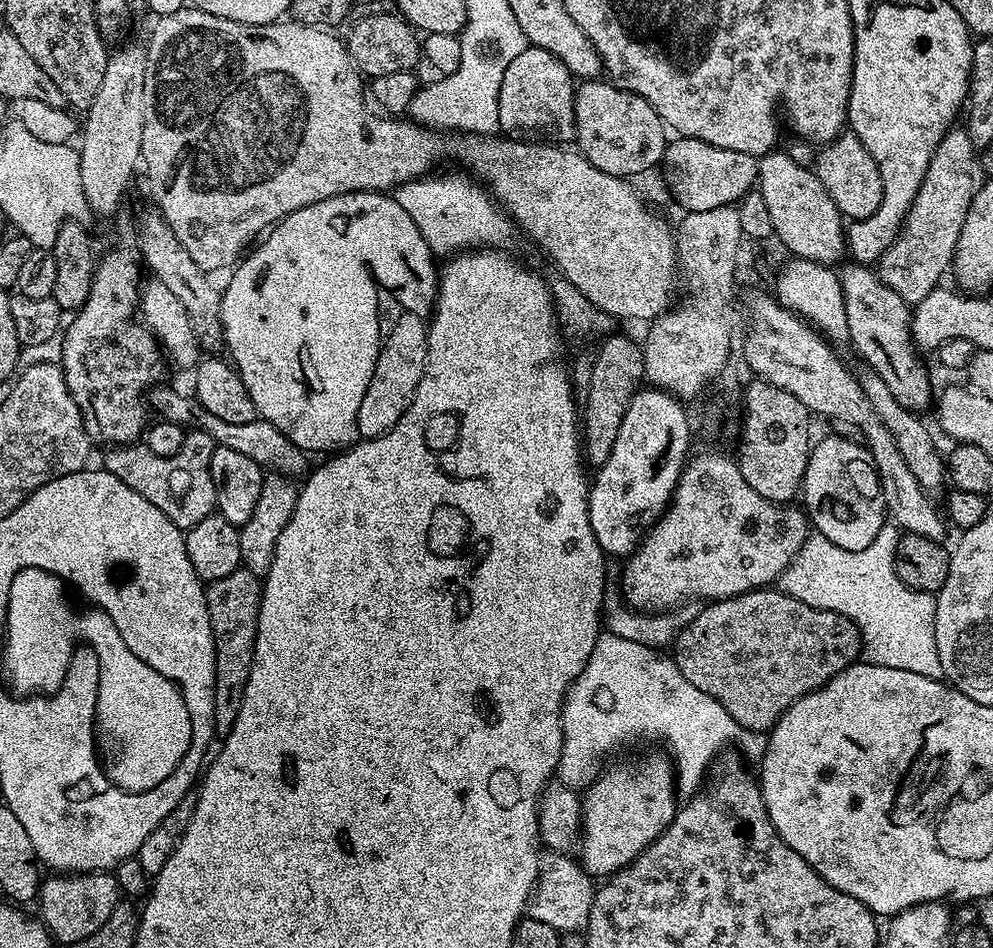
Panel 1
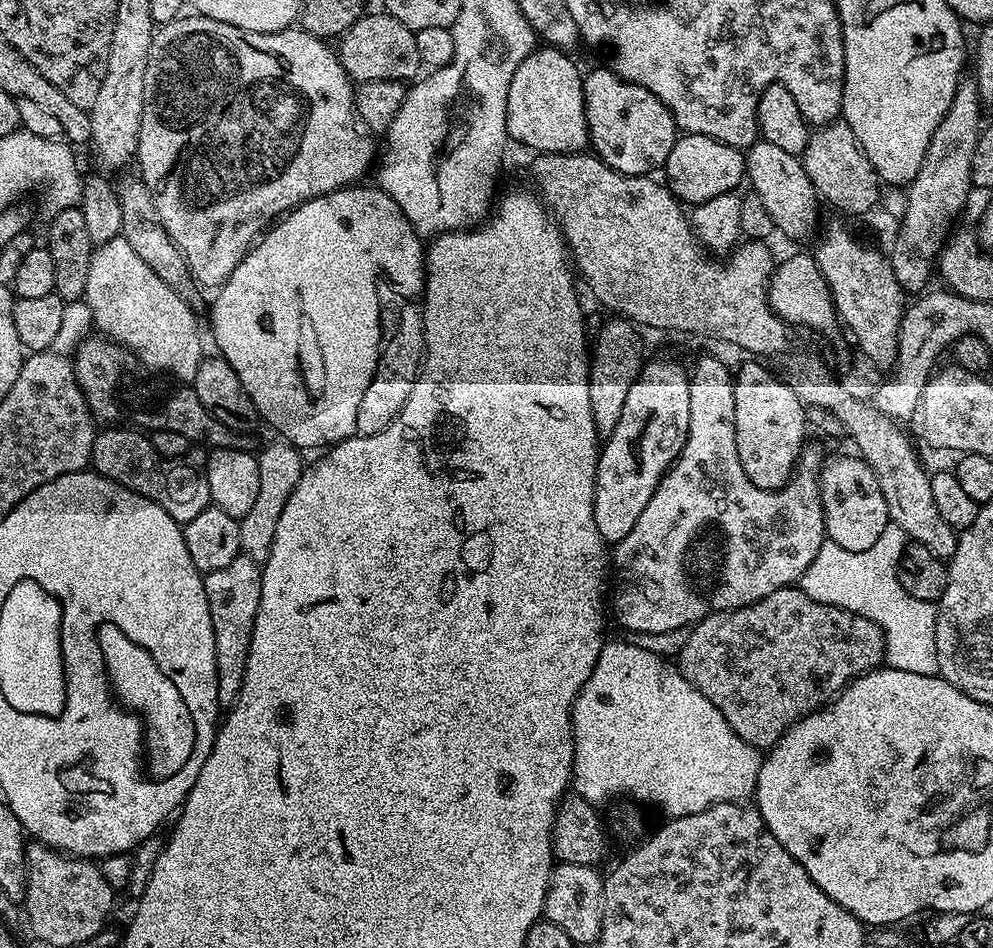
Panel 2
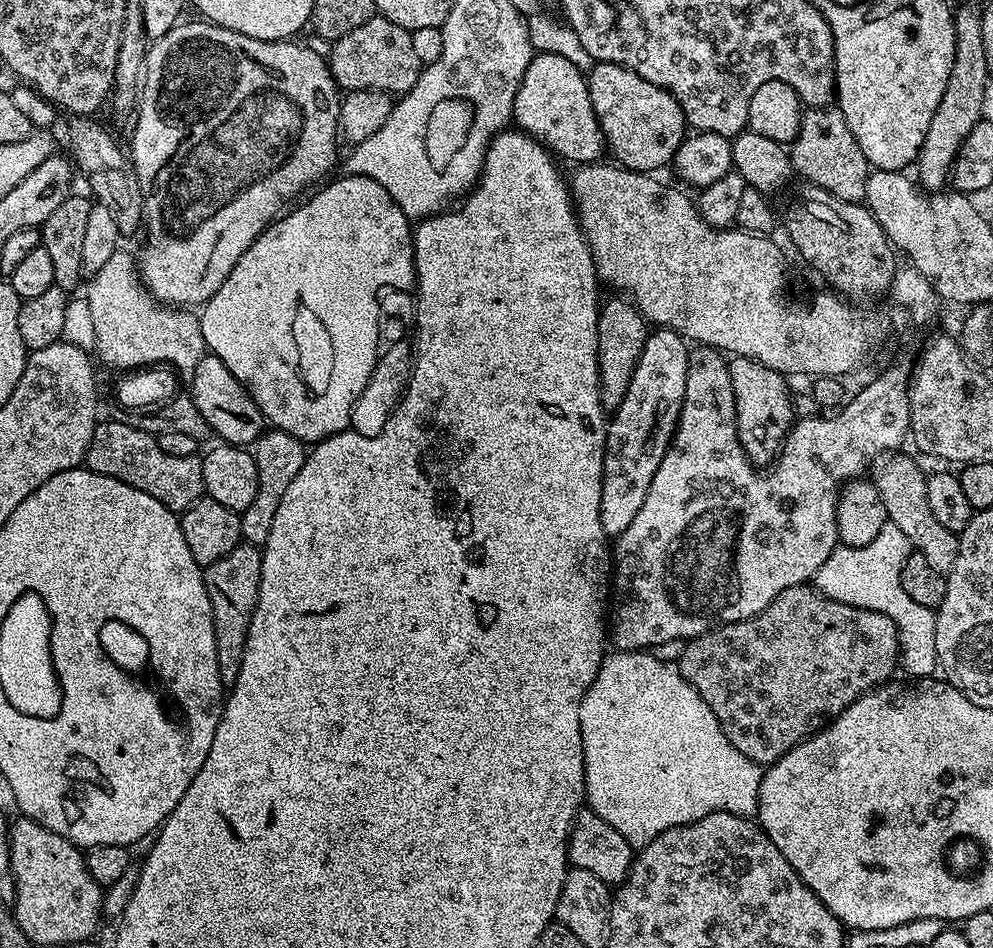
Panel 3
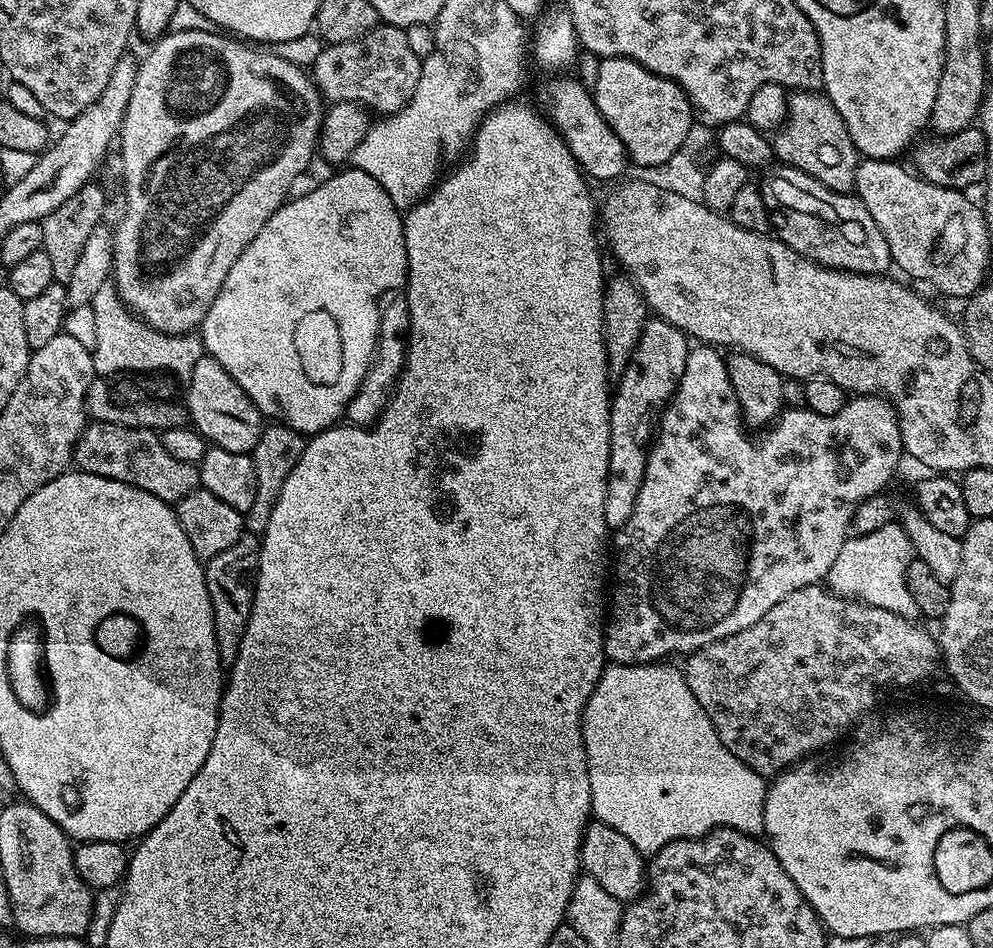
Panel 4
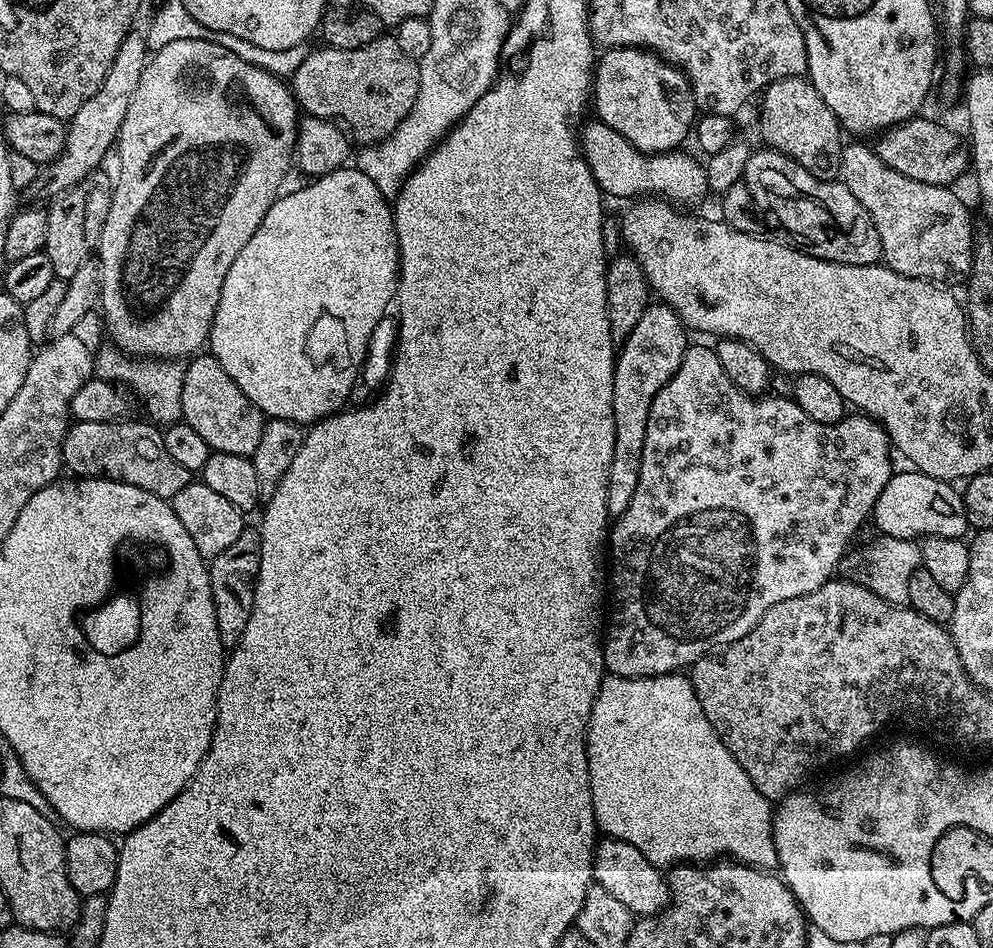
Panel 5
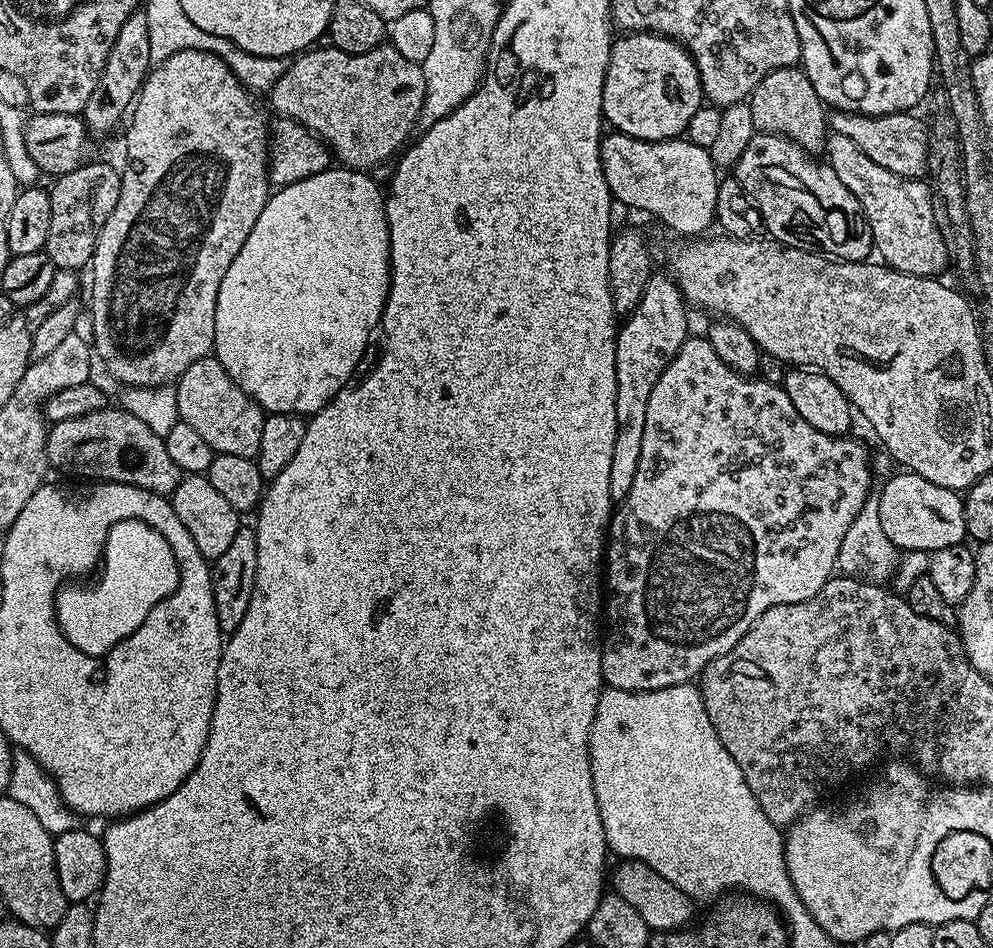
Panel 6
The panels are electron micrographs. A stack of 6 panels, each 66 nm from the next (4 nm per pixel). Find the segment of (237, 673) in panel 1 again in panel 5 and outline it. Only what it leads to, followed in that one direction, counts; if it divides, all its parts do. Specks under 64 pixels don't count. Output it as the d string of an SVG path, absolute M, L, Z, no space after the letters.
M246 526L235 542L208 564L214 614L218 622L220 641L224 643L225 649L230 650L238 643L242 638L242 630L246 630L246 622L250 622L250 610L254 610L254 590L261 562L262 538L259 527Z

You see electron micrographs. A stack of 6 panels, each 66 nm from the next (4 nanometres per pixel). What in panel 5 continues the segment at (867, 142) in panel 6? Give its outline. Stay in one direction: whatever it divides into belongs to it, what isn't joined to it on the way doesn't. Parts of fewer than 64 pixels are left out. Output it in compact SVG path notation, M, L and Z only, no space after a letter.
M913 118L879 133L877 144L874 144L876 156L886 166L914 178L914 182L926 182L939 188L955 185L955 180L970 164L970 152L964 144L944 124L936 120Z

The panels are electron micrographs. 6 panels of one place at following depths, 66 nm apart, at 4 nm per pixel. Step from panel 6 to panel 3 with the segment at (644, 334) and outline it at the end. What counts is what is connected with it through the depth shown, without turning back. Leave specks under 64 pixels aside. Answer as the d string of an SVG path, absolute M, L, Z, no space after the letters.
M656 328L648 337L642 358L638 358L626 398L608 420L600 513L609 538L622 535L626 526L634 522L638 510L642 510L646 490L650 490L650 482L672 442L684 401L689 351L684 337L674 330Z

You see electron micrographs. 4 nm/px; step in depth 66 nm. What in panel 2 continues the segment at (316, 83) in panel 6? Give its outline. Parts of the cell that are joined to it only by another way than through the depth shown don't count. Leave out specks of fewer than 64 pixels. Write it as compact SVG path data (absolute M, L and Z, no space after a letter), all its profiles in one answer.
M371 12L361 16L358 22L354 22L354 26L350 26L348 32L339 37L338 55L346 74L354 82L361 84L371 80L411 81L417 75L415 72L422 68L418 58L416 33L402 26L402 22L398 22L398 18L388 12Z

